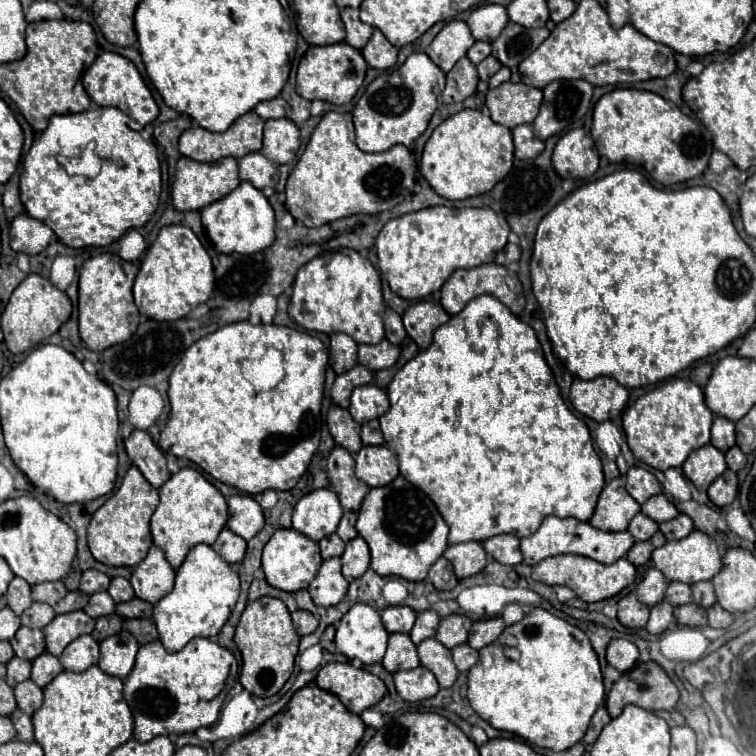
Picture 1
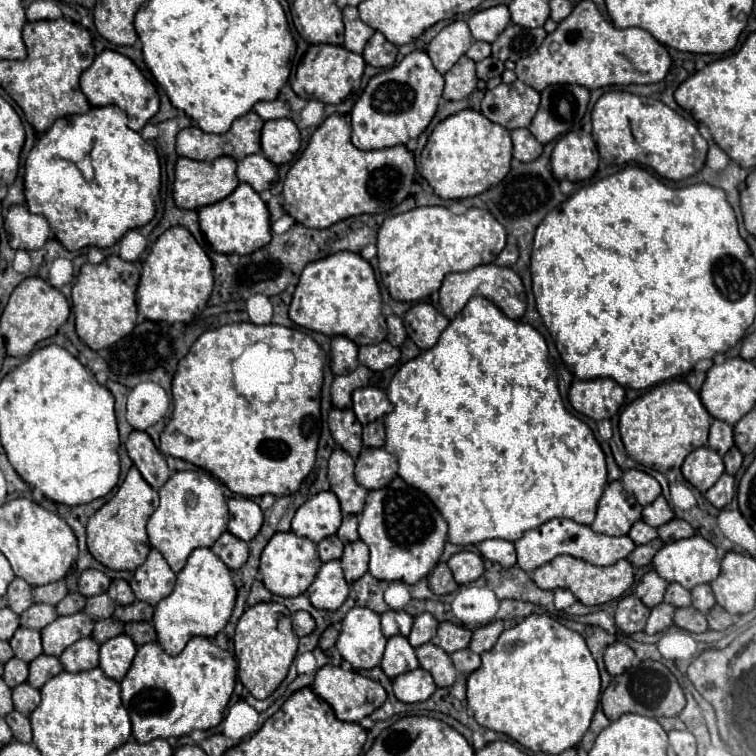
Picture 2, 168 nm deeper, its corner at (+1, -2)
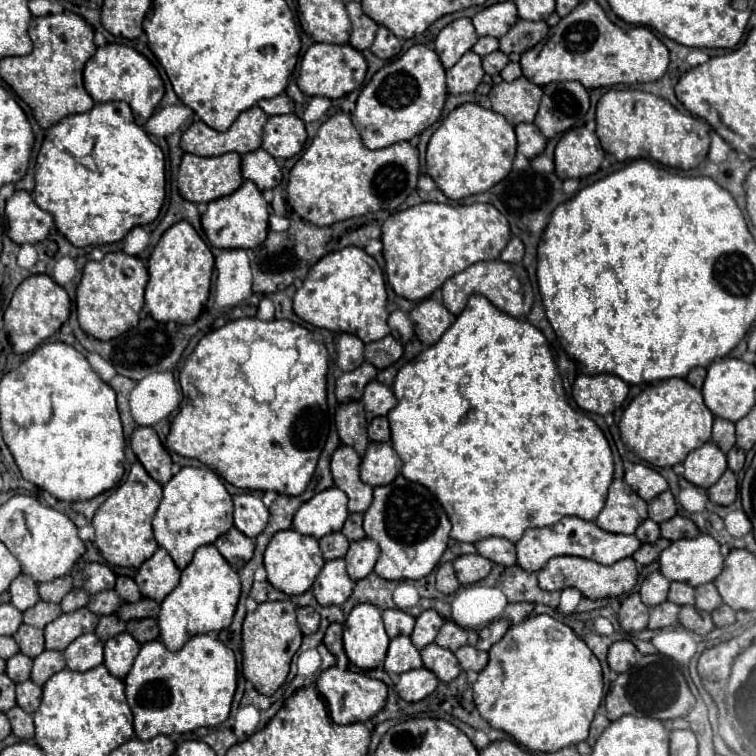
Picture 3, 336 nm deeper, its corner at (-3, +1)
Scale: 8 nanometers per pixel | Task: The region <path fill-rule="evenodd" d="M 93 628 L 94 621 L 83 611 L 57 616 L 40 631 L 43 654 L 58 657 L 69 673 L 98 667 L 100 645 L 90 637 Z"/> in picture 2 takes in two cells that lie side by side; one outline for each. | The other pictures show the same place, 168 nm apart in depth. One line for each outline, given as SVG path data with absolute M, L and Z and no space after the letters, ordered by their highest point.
M83 611L73 615L57 616L55 621L40 631L43 654L59 657L75 641L91 636L93 628L94 621Z
M90 636L82 637L58 657L64 671L79 673L99 666L100 645Z

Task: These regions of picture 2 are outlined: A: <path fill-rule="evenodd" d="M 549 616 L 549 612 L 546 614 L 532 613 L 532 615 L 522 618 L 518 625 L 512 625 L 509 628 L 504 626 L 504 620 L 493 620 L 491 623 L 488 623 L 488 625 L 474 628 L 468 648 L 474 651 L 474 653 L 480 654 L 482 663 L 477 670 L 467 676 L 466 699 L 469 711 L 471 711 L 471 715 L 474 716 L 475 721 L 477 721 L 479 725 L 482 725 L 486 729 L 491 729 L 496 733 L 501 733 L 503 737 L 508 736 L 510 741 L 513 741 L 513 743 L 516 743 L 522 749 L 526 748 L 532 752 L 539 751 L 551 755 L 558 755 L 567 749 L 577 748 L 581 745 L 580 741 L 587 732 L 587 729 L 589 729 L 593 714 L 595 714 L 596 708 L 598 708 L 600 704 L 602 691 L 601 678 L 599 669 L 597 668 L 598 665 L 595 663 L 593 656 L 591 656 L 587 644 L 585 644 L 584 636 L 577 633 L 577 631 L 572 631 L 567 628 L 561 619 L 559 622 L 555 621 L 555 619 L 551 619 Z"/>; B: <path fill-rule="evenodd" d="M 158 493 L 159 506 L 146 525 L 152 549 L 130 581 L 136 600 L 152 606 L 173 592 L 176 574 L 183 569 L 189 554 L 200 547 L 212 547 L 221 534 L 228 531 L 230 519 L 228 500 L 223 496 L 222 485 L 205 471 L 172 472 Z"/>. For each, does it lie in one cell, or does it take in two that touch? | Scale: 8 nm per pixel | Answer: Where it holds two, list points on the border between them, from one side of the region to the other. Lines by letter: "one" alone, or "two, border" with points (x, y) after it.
A: two, border (505, 627), (493, 646), (489, 650), (479, 653)
B: two, border (152, 548), (156, 548), (160, 552), (175, 574)

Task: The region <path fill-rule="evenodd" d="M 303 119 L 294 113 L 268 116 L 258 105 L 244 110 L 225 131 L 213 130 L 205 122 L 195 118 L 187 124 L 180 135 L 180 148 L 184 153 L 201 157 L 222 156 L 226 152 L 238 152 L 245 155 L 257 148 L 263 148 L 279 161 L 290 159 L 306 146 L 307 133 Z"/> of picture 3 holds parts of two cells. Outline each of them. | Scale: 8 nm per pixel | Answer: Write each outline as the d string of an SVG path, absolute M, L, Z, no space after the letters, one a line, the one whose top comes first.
M258 105L241 112L235 122L225 131L213 130L205 122L195 118L181 131L180 148L184 153L196 154L196 156L201 157L222 156L226 152L238 152L240 155L245 155L262 146L264 126L267 119L269 116Z
M294 113L269 116L260 148L279 161L294 157L306 146L305 124L304 120Z

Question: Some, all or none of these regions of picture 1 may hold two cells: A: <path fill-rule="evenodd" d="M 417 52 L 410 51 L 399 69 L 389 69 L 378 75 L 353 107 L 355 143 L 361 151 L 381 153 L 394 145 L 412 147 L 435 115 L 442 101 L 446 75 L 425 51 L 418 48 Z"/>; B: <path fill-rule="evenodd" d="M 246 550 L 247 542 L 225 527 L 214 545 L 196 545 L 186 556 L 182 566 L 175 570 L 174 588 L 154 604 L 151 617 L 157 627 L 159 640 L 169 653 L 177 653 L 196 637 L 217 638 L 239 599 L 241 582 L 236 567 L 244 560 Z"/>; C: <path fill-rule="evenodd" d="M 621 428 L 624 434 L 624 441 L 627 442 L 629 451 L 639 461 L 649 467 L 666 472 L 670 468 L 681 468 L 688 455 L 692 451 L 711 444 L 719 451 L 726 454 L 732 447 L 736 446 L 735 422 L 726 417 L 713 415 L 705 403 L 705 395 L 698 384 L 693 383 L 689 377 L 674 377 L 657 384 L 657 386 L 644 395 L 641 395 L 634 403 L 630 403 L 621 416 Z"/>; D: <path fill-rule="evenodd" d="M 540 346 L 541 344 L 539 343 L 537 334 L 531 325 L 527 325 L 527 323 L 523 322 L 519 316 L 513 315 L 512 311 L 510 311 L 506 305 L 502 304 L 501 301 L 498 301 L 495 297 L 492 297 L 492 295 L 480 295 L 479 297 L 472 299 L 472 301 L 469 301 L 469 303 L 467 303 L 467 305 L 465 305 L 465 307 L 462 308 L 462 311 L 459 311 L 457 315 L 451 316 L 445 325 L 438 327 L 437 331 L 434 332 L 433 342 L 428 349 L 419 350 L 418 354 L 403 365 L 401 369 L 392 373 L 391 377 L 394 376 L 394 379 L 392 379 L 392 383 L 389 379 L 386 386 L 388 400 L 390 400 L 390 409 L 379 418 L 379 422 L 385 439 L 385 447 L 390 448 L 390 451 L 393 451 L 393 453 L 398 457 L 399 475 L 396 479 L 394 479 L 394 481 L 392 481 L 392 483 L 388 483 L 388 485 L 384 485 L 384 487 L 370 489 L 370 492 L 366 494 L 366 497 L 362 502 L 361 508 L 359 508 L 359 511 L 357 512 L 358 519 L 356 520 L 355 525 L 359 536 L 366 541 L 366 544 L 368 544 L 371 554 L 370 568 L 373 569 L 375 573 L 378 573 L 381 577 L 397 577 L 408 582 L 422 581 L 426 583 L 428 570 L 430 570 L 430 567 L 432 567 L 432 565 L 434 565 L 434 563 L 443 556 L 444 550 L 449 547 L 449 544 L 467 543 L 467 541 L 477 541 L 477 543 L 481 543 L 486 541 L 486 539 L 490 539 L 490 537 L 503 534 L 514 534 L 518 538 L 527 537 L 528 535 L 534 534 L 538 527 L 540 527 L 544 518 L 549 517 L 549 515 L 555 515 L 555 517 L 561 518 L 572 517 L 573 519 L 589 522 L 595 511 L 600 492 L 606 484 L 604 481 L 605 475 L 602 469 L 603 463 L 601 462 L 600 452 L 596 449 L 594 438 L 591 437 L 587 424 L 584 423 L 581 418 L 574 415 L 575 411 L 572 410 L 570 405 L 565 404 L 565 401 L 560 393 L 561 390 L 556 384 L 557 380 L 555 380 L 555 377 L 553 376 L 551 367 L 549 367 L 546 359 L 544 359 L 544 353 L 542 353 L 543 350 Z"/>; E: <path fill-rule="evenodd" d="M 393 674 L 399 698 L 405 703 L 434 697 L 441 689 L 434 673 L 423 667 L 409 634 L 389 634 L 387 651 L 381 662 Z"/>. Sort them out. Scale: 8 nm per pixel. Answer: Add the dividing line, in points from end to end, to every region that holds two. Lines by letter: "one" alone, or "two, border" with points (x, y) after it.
A: one
B: two, border (212, 546), (229, 564), (235, 567)
C: two, border (715, 416), (710, 426), (710, 443)
D: two, border (399, 475), (417, 486), (436, 507), (447, 525), (448, 533), (446, 540), (449, 543)
E: two, border (420, 664), (414, 668), (397, 670), (392, 673)

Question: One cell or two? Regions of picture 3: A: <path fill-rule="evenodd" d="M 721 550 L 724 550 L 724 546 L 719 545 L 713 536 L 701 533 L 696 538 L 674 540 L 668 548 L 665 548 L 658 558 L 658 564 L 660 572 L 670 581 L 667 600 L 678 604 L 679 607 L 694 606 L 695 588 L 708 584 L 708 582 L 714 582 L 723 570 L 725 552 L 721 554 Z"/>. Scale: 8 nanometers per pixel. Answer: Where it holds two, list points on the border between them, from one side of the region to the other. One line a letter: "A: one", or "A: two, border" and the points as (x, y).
A: two, border (670, 581), (684, 581), (694, 589)

